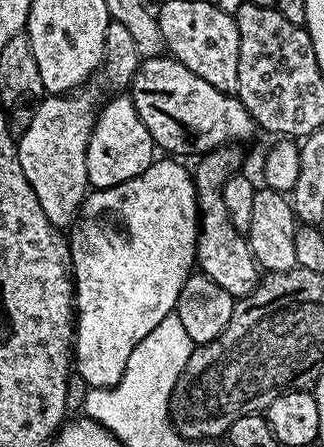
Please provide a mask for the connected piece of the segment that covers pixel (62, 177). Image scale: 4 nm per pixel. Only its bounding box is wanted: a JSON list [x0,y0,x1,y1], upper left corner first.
[18,21,140,227]

